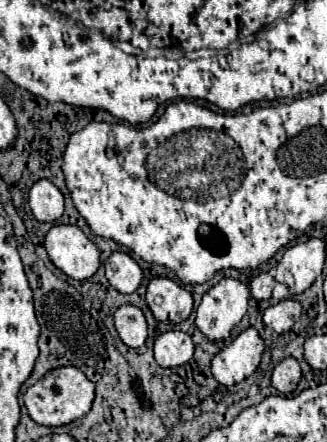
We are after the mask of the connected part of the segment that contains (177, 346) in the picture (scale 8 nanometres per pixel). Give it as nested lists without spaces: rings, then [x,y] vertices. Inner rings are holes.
[[[182,331],[162,333],[154,341],[154,359],[160,367],[178,367],[192,359],[192,339]]]

